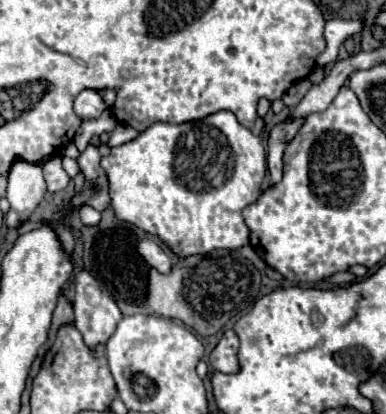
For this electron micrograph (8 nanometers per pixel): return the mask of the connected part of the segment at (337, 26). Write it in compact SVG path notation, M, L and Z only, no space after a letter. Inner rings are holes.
M330 19L330 21L326 21L326 27L324 27L326 49L318 55L316 63L320 67L324 67L328 63L334 63L336 57L338 57L338 49L346 41L346 37L358 33L360 29L362 29L360 21L344 21L344 19Z

